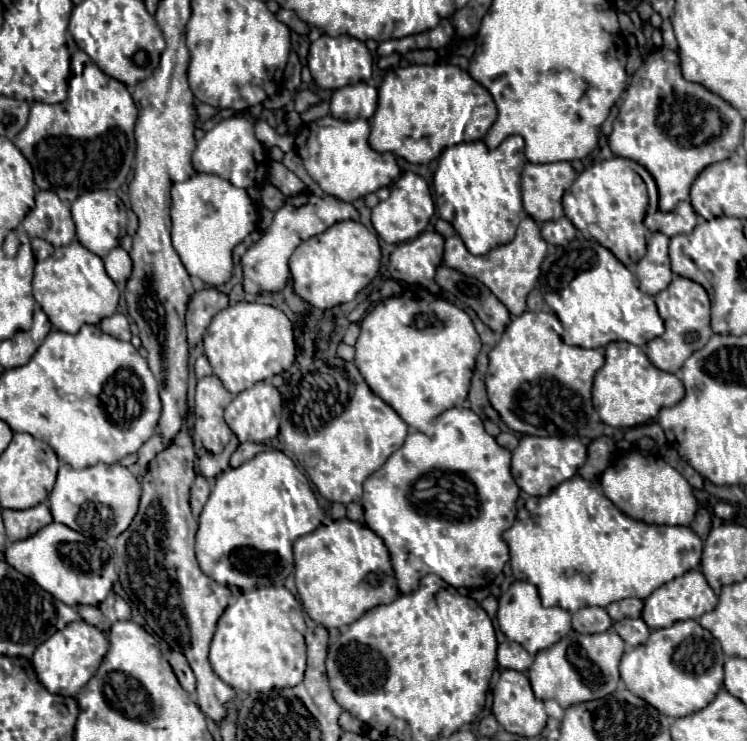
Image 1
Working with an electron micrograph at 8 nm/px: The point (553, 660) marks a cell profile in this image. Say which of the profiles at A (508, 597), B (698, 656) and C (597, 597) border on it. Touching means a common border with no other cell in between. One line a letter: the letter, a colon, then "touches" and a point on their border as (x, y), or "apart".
A: touches (554, 643)
B: touches (619, 663)
C: apart

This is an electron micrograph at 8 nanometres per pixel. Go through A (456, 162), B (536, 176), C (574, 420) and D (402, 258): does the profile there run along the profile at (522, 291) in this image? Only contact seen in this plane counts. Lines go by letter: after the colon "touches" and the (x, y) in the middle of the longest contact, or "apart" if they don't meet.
A: touches (490, 249)
B: touches (532, 218)
C: touches (519, 314)
D: touches (442, 252)

